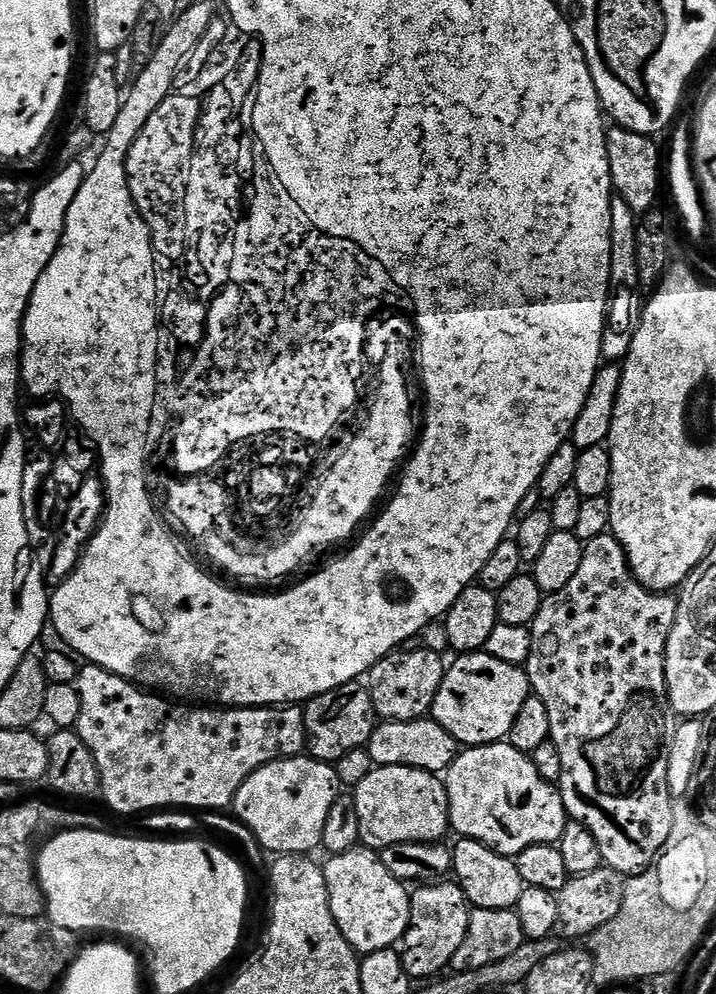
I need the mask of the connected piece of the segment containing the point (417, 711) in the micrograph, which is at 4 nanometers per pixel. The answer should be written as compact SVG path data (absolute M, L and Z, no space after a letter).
M425 646L405 652L397 650L384 656L366 677L366 686L372 695L374 710L381 721L423 720L432 711L432 703L444 681L446 660L439 651L431 652Z

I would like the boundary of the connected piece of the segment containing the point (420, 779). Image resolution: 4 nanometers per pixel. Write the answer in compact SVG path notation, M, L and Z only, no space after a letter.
M379 766L373 767L370 774L366 774L366 778L362 778L362 782L358 782L358 786L354 789L356 805L358 806L358 830L360 831L360 844L365 848L379 850L397 844L398 842L418 842L419 844L435 844L443 841L444 835L449 835L450 825L448 823L448 792L444 788L444 780L435 772L427 772L426 770L418 770L410 766Z

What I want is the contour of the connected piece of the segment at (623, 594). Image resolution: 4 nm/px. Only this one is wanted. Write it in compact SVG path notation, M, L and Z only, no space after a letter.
M607 531L598 538L585 543L582 562L578 565L574 578L570 578L570 583L562 586L562 590L545 595L542 610L538 610L538 618L534 618L530 626L532 649L526 665L528 687L534 695L542 698L542 703L546 706L546 714L550 714L550 741L561 755L562 770L558 787L564 809L571 819L582 822L582 826L586 826L586 830L594 834L598 842L598 850L602 850L605 865L618 870L626 878L639 877L640 873L651 868L657 856L663 853L666 838L670 838L674 801L670 794L670 786L666 786L666 766L670 758L670 746L676 733L678 717L670 706L664 673L664 655L666 654L666 642L670 638L670 630L676 621L676 601L675 595L666 592L651 592L649 588L638 582L638 578L634 578L622 546L616 541L611 531Z

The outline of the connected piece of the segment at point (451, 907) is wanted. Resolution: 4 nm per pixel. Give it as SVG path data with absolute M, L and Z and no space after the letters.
M428 882L417 888L411 893L410 926L402 941L402 959L409 976L436 978L451 965L462 938L466 938L470 905L455 882Z

